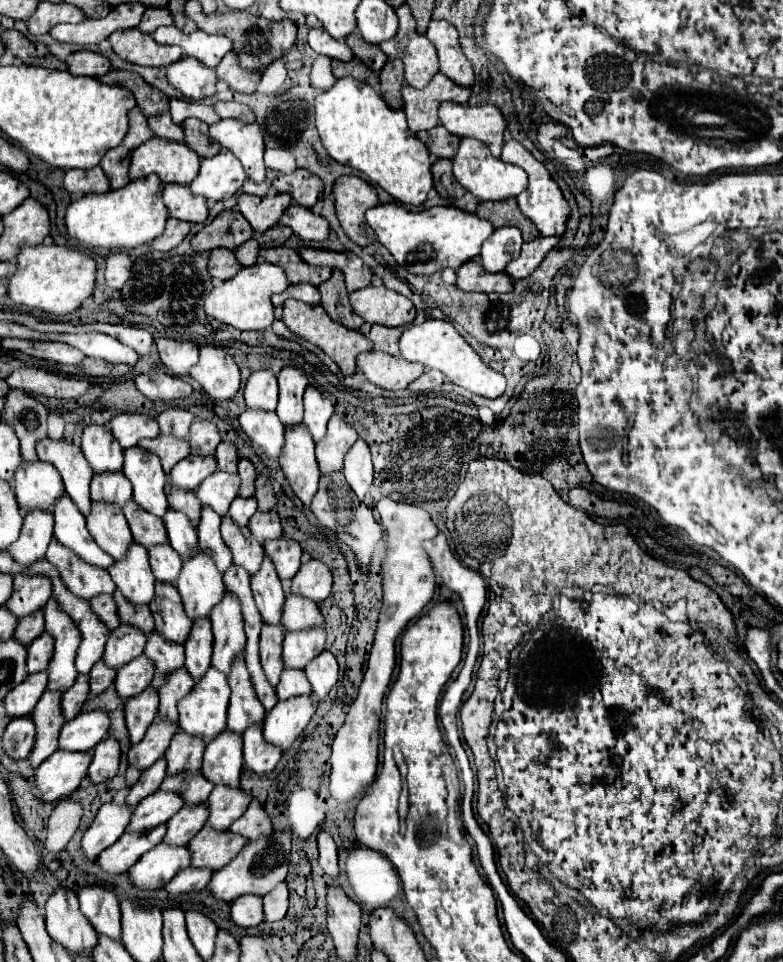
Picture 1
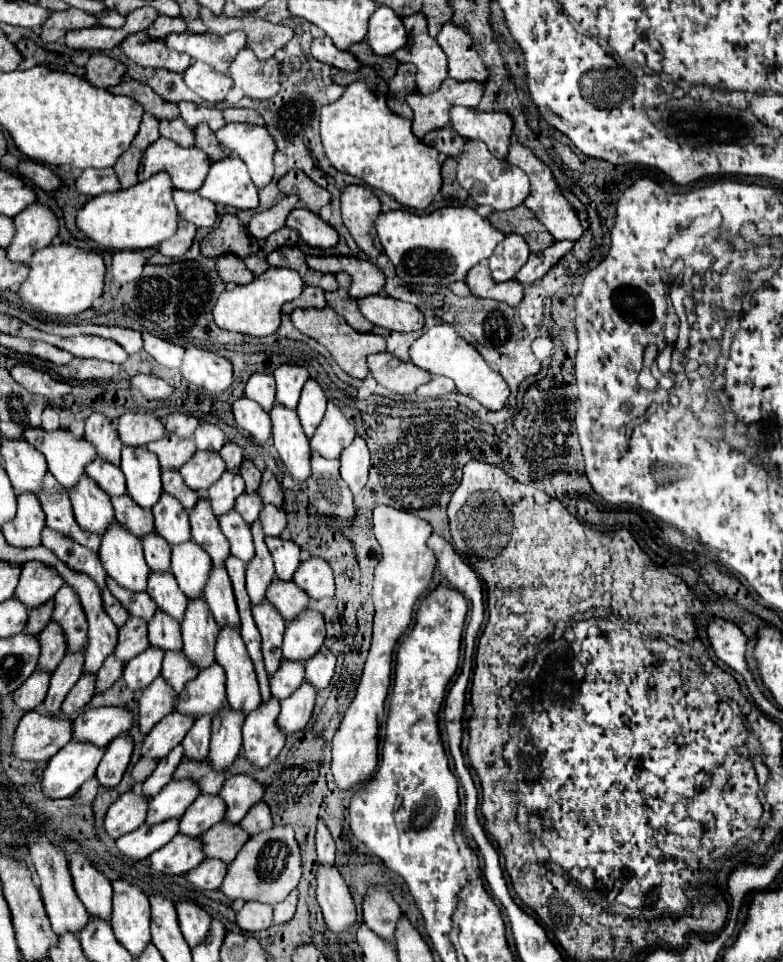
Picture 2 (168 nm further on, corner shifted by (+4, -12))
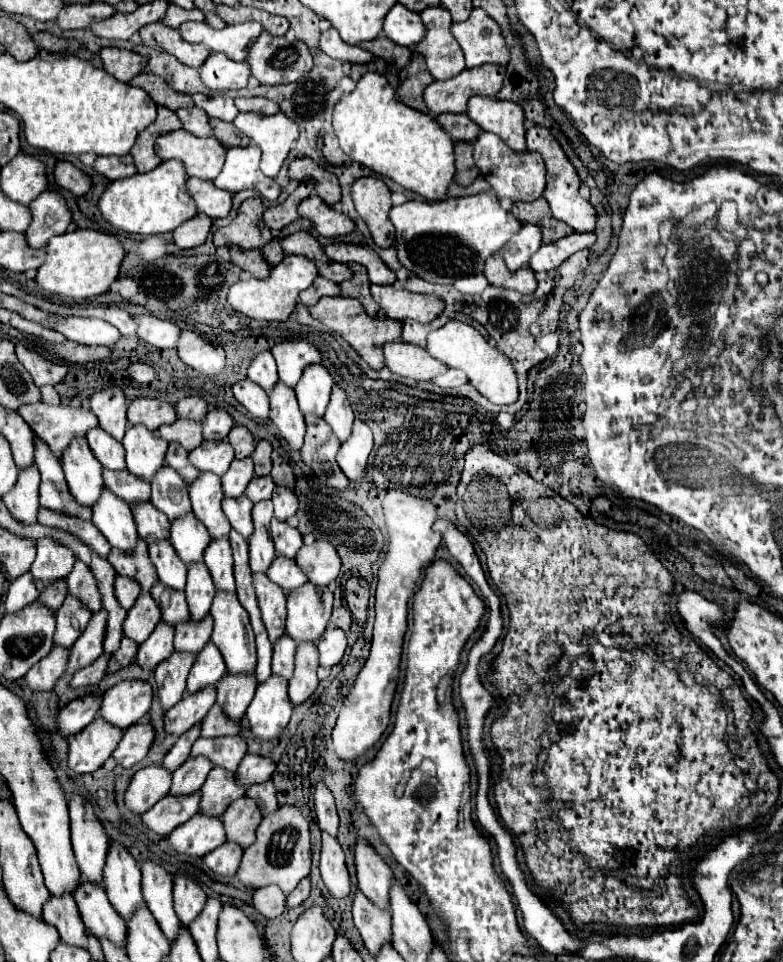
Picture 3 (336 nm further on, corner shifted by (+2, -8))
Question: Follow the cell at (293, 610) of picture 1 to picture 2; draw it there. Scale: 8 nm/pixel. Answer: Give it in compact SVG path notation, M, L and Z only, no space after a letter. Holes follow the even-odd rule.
M274 580L266 592L268 602L280 612L286 622L292 622L300 612L308 610L308 596L294 582Z

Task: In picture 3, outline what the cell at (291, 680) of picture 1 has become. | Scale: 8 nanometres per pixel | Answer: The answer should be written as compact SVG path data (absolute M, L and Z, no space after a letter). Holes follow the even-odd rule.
M282 636L278 644L274 644L274 654L272 654L272 672L284 678L292 678L294 672L294 652L296 644L290 640L290 636Z

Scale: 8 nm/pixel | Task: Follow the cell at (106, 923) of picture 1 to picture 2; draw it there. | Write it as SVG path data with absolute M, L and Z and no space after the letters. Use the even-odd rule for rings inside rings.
M74 854L70 860L70 874L80 902L92 918L108 920L112 914L112 884L100 874L86 854Z

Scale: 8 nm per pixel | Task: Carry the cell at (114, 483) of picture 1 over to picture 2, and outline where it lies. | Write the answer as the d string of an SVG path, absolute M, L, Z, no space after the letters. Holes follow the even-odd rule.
M94 458L94 462L88 464L86 474L96 480L96 484L108 494L108 496L122 496L126 494L126 480L120 468L102 462L100 458Z

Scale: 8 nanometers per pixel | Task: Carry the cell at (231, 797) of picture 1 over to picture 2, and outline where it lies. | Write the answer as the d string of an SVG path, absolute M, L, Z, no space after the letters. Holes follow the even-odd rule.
M244 774L228 776L220 790L220 798L226 804L224 820L228 824L238 824L248 814L248 810L262 800L262 796L264 796L262 784L258 784L250 776Z

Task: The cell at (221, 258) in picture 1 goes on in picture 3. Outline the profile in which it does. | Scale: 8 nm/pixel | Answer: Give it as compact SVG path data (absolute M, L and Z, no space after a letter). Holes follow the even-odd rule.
M230 248L232 262L240 266L242 270L250 272L254 278L266 278L270 276L270 266L266 264L260 250L244 250L244 248Z

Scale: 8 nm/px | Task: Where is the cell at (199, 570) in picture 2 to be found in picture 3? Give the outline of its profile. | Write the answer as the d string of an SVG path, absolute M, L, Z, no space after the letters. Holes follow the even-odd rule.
M190 512L190 516L182 516L182 520L172 520L170 542L174 544L182 562L192 564L202 560L210 534L206 528L202 528L202 522L194 516L194 512Z

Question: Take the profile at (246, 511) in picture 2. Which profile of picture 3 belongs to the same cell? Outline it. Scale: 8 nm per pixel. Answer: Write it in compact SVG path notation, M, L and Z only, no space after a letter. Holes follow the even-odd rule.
M270 474L268 476L254 476L246 488L246 496L252 500L252 502L260 502L260 500L268 500L274 492L276 484L274 480L270 480Z

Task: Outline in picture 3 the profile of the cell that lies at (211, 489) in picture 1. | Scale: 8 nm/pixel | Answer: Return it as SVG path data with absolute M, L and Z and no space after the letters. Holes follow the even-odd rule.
M248 458L234 460L228 468L228 472L222 476L222 486L224 486L224 496L238 498L244 494L248 482L254 476L254 462Z

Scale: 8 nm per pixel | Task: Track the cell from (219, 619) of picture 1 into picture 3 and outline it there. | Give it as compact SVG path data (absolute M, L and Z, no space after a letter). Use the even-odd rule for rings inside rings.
M226 536L226 540L210 542L210 548L206 548L204 562L206 562L218 590L236 592L234 572L232 572L232 550L230 550L228 536Z

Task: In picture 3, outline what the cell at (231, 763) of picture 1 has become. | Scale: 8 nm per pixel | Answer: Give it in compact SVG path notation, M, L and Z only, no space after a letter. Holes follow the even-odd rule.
M226 674L218 682L218 704L224 708L224 712L232 720L242 720L246 714L246 708L254 696L254 690L258 686L256 676L230 676Z

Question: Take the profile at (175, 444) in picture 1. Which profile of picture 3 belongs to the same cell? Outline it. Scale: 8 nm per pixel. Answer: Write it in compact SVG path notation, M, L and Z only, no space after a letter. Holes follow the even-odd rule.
M178 418L174 424L158 428L158 432L168 442L180 442L188 452L202 444L202 424L196 420Z

